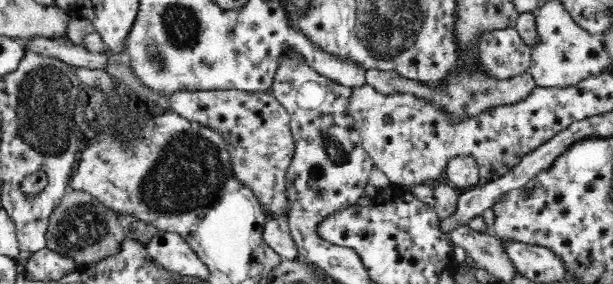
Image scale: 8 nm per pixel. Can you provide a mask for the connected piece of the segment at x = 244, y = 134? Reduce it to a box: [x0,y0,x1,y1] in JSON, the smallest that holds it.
[169,91,296,218]

